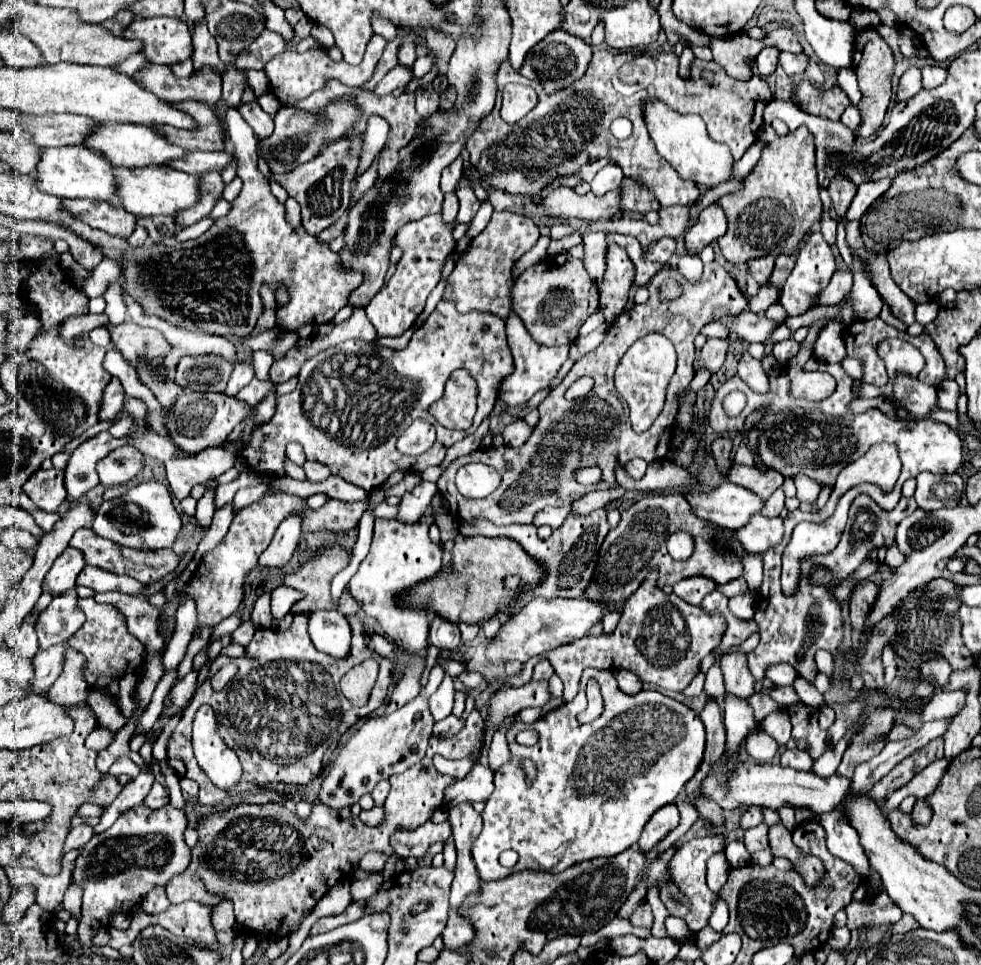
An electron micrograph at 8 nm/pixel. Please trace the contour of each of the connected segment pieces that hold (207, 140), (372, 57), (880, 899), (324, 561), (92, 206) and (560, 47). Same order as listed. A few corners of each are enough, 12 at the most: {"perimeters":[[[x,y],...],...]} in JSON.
{"perimeters":[[[173,102],[197,128],[157,128],[185,150],[223,150],[225,138],[211,106]],[[381,38],[359,66],[333,62],[321,48],[281,52],[265,64],[271,90],[291,106],[325,82],[369,82]],[[885,890],[853,900],[847,928],[893,926],[903,912]],[[339,544],[319,550],[285,584],[307,596],[293,612],[333,608],[331,580],[349,564]],[[63,200],[91,228],[127,238],[137,218],[103,200]],[[555,30],[537,42],[519,74],[557,92],[591,60],[585,40]]]}

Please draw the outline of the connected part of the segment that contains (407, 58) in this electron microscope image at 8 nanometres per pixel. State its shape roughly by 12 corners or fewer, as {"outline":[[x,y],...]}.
{"outline":[[409,36],[401,46],[401,64],[413,66],[417,60],[417,48]]}

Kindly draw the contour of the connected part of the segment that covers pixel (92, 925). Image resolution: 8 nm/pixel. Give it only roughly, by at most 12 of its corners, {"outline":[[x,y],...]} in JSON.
{"outline":[[135,806],[83,846],[81,948],[185,872],[185,812]]}

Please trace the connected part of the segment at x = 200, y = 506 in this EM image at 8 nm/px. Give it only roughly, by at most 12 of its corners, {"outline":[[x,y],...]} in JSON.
{"outline":[[207,494],[197,502],[199,526],[207,528],[215,514],[213,494]]}

